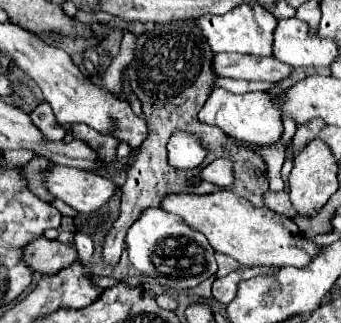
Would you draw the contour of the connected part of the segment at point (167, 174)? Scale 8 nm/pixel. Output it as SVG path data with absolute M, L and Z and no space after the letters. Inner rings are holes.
M189 20L185 22L165 22L161 26L155 28L155 34L151 34L151 30L147 30L145 34L139 36L137 40L137 54L133 64L127 66L127 82L131 84L133 92L137 94L137 98L143 104L143 116L145 122L149 126L149 136L147 140L141 144L139 154L135 156L135 162L131 164L129 172L127 172L127 180L123 184L123 200L121 200L121 214L119 218L113 222L111 230L107 232L105 244L103 244L103 258L109 264L117 264L119 256L123 252L125 246L125 234L129 230L129 226L139 218L139 214L149 208L149 206L159 206L159 198L163 194L171 194L171 192L185 192L185 186L193 186L193 180L201 174L201 170L208 166L214 159L229 158L233 162L233 184L231 184L231 192L233 194L241 194L243 198L247 198L249 202L253 202L255 206L263 206L263 194L269 190L267 182L263 182L263 178L255 178L253 172L255 168L265 166L263 158L257 156L255 152L251 152L249 148L243 148L235 142L231 142L231 138L227 134L223 134L217 126L207 126L207 124L199 124L197 120L197 112L201 110L201 104L205 104L215 74L211 70L211 60L213 60L213 52L207 44L207 40L203 38L201 30L195 28ZM173 132L189 132L199 136L203 148L205 142L217 140L219 142L218 151L209 151L209 162L207 158L203 160L203 164L199 164L197 168L191 170L177 170L169 164L167 160L167 142L169 136Z

